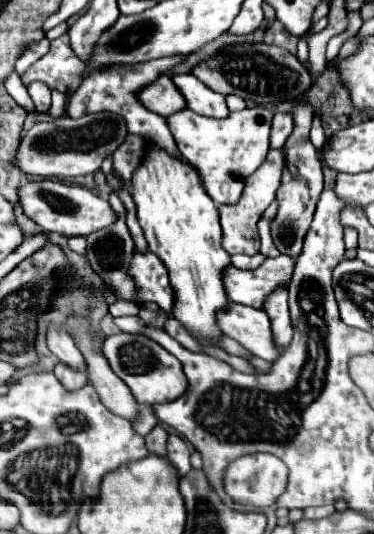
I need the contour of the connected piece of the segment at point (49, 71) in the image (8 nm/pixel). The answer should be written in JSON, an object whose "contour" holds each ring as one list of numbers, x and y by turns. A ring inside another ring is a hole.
{"contour":[[67,35,53,39,49,53,39,61,35,61,21,75,25,87,27,83,41,81,47,87,51,87,51,91,61,91,61,93,77,91,83,79,85,79,85,65,77,59,73,49,69,47]]}

